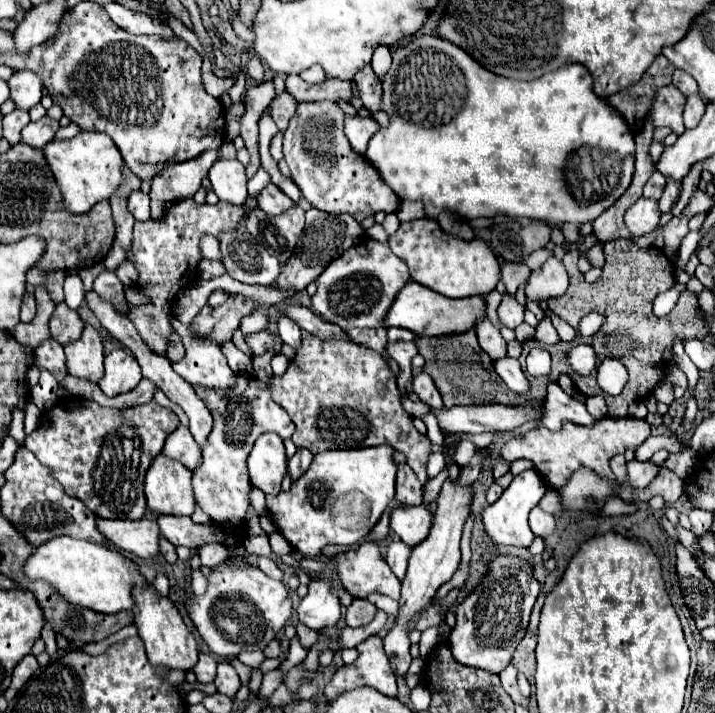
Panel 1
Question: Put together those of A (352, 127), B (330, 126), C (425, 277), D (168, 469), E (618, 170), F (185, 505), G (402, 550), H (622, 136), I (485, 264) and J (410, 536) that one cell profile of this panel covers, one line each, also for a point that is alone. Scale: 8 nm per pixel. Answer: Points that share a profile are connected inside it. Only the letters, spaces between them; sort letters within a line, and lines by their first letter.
A
B
C I
D F
E H
G
J

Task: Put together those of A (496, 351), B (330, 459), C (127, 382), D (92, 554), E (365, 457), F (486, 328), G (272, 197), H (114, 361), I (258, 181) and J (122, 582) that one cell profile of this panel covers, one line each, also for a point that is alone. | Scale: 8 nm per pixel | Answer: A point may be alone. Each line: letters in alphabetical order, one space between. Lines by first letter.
A F
B E
C H
D J
G
I

